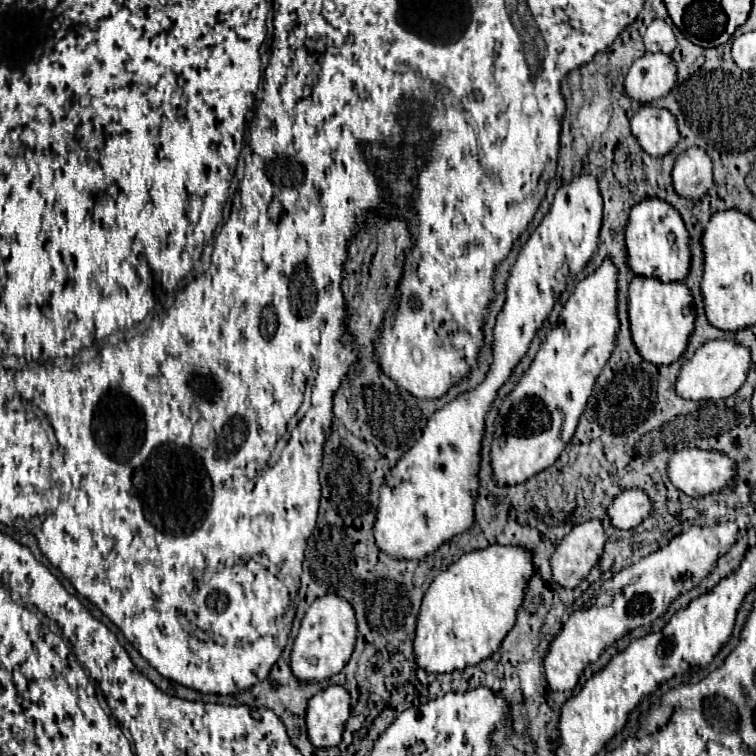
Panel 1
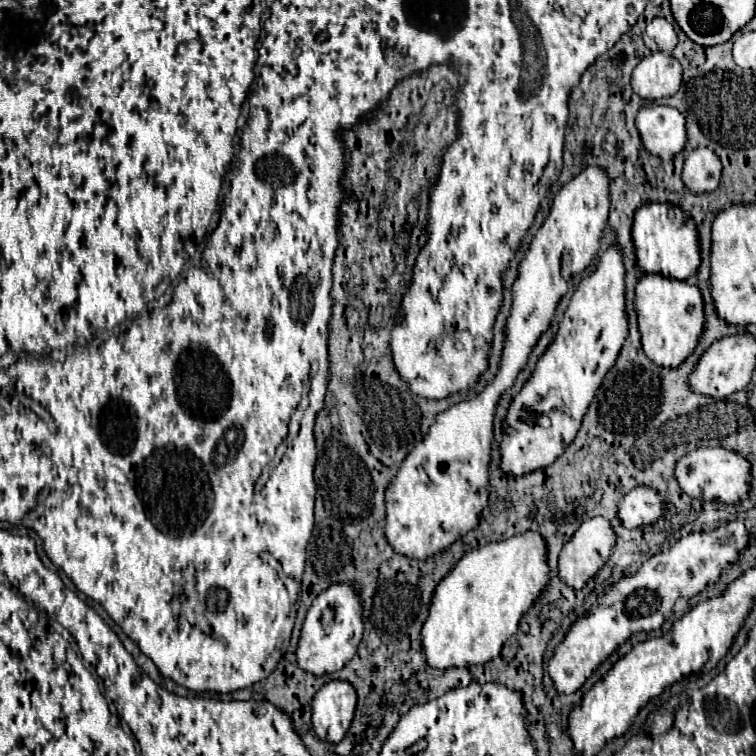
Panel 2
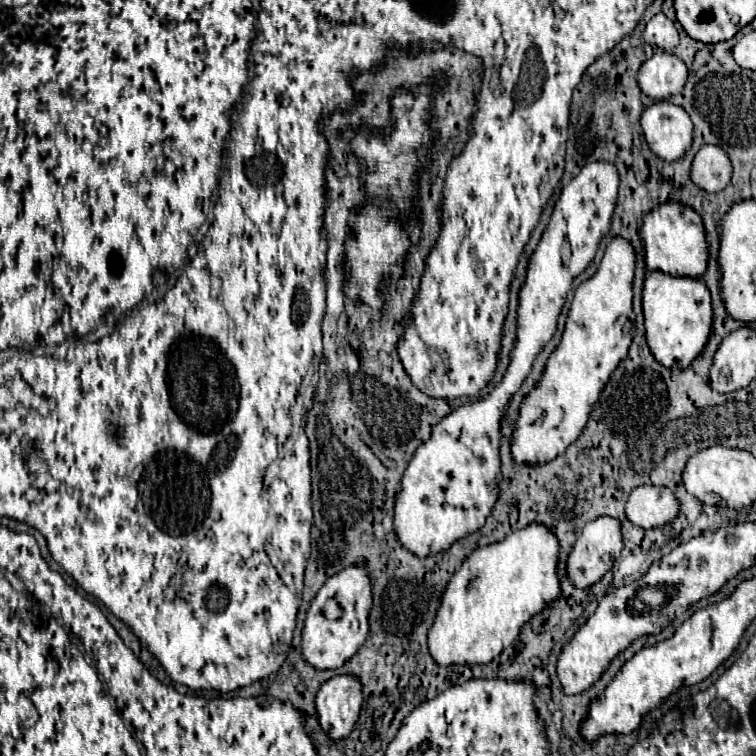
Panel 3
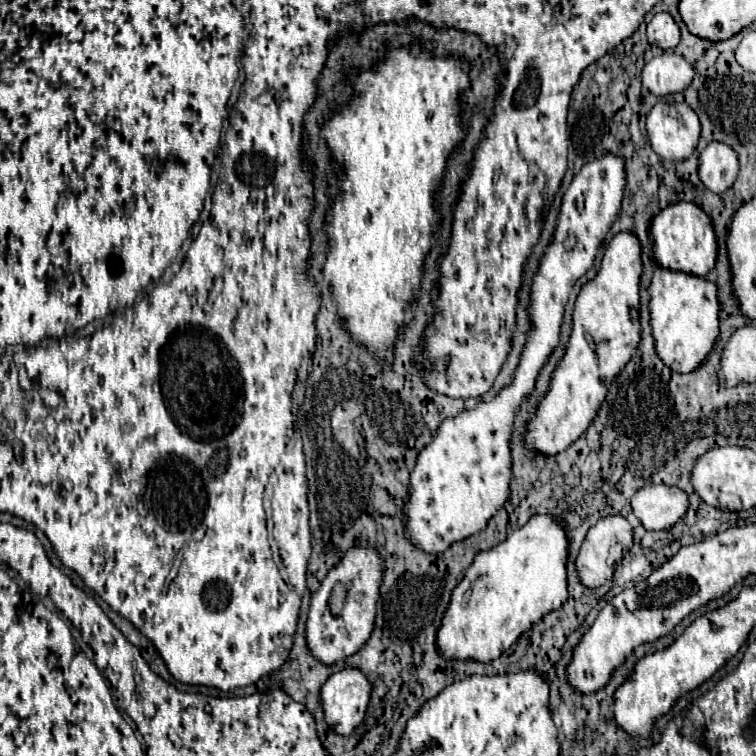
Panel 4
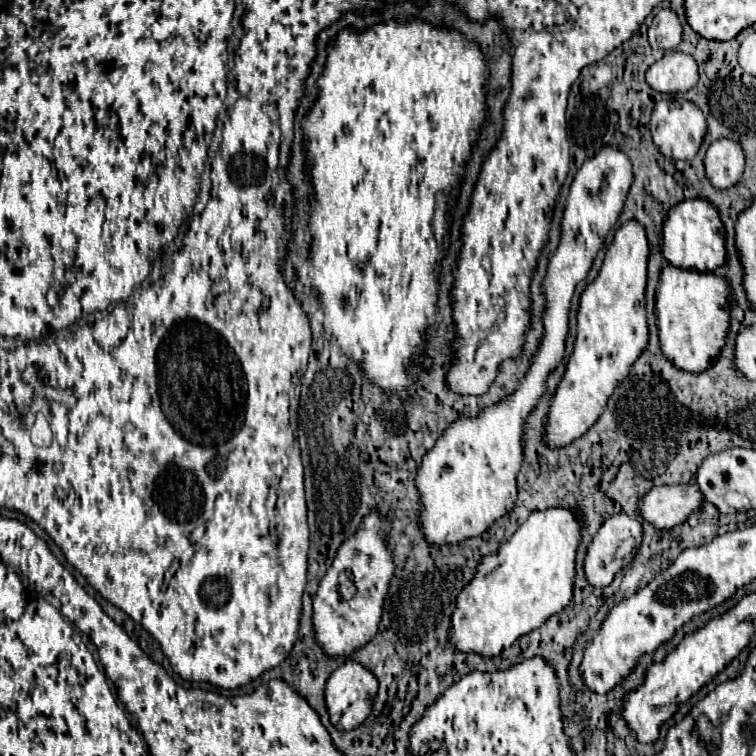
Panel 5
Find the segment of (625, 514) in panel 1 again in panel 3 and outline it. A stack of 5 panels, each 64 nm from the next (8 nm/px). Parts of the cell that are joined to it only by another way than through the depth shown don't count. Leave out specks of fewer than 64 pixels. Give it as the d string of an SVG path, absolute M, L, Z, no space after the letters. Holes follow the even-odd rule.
M638 486L626 502L626 518L640 528L656 528L668 524L678 514L678 500L668 488Z

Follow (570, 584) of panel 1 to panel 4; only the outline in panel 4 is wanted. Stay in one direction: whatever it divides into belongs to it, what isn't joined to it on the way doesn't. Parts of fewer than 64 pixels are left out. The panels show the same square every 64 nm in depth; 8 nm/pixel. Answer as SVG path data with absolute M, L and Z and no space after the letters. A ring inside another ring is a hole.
M606 516L594 524L576 556L576 572L580 584L588 588L602 586L616 568L616 558L612 558L614 546L628 546L632 542L632 526L624 516Z

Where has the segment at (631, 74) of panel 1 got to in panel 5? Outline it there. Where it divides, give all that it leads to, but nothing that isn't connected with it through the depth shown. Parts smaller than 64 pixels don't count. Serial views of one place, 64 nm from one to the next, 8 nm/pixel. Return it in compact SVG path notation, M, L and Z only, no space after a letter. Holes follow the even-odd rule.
M666 50L664 56L646 70L646 82L652 90L662 94L686 92L698 82L698 66L692 56Z

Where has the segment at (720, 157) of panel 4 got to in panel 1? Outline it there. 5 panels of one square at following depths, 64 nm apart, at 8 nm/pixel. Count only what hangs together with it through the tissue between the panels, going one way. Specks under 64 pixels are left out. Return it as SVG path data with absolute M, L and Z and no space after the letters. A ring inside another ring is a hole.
M702 148L678 154L672 166L672 188L684 200L700 200L712 186L712 160Z

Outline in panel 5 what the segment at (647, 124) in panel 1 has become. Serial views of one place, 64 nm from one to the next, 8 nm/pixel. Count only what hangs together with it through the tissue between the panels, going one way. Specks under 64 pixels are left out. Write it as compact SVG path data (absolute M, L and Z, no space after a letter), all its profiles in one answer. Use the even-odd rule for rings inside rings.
M660 100L652 112L652 118L650 118L652 140L666 158L674 158L674 160L694 158L702 144L704 132L706 132L706 120L704 120L700 108L696 108L692 102L686 102L686 100L684 102Z

